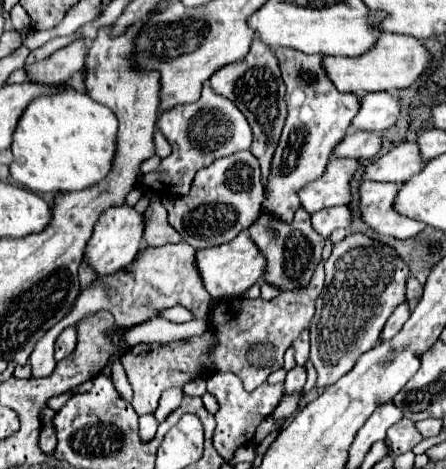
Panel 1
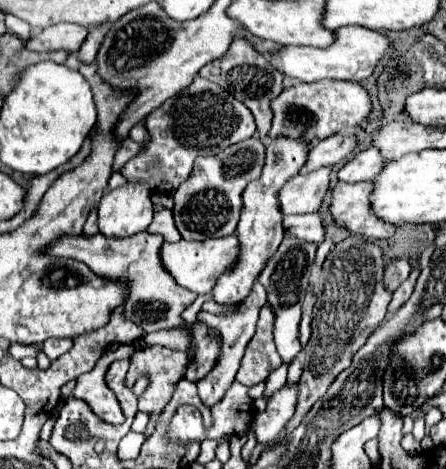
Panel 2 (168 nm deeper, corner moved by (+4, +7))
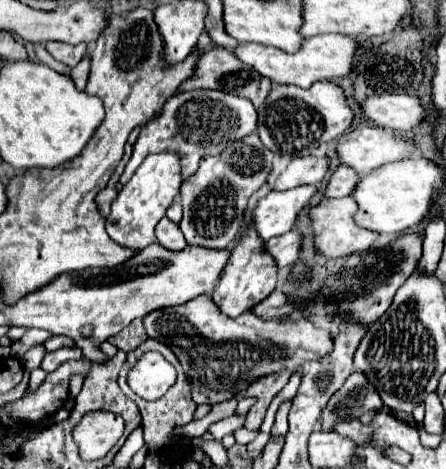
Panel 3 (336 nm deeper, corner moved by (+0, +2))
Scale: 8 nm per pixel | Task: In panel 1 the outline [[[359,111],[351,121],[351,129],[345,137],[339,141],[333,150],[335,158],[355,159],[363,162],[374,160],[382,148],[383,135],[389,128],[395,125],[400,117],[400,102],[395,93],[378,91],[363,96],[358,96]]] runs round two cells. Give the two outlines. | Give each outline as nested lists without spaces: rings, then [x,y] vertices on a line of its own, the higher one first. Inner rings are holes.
[[[378,91],[358,96],[359,111],[351,129],[385,135],[400,117],[400,102],[395,93]]]
[[[350,129],[336,145],[332,156],[363,162],[374,160],[381,151],[383,139],[383,135],[372,131]]]

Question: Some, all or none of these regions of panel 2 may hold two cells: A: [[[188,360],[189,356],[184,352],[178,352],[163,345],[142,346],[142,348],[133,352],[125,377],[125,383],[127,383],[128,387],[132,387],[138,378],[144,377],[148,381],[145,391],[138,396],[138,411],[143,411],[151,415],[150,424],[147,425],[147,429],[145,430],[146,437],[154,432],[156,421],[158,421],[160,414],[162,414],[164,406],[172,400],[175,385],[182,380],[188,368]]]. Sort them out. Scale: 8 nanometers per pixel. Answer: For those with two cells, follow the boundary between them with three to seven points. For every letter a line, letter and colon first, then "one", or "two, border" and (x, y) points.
A: one

